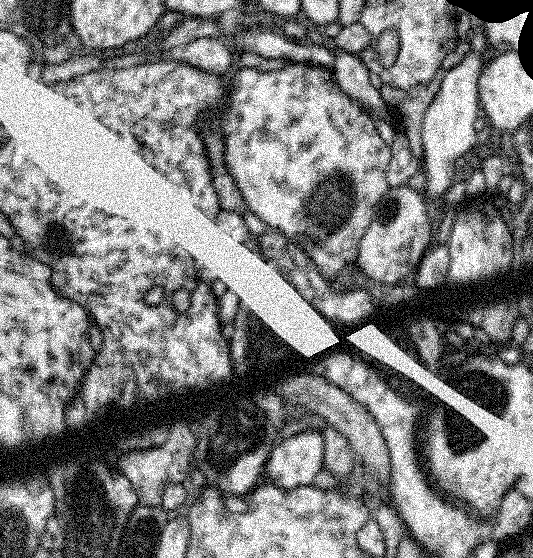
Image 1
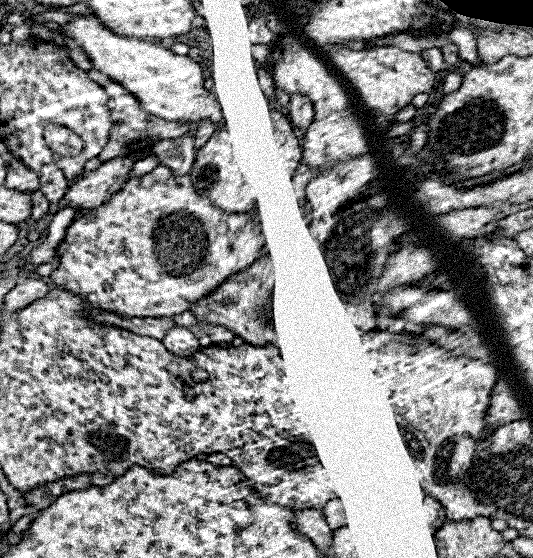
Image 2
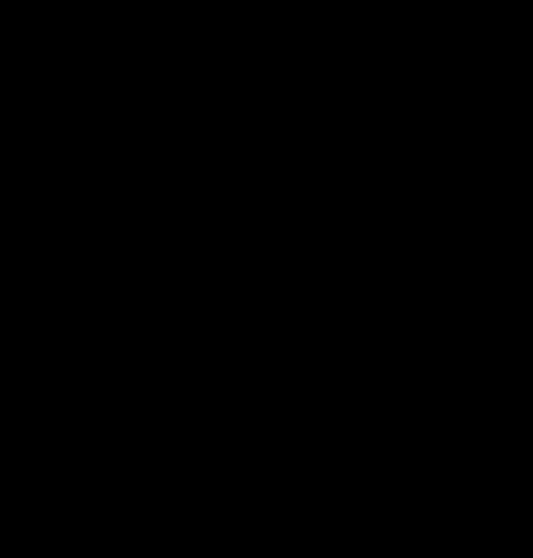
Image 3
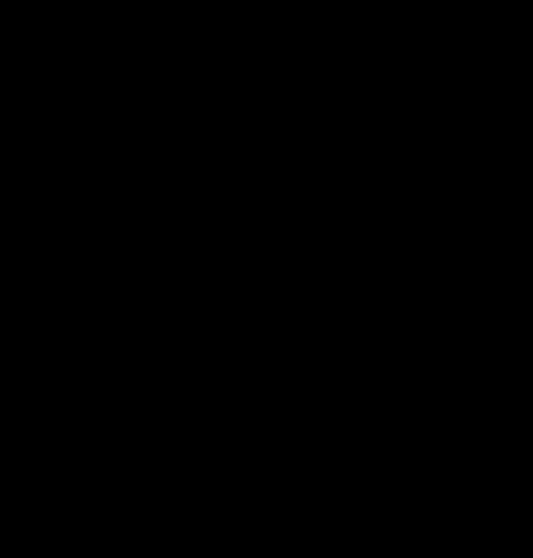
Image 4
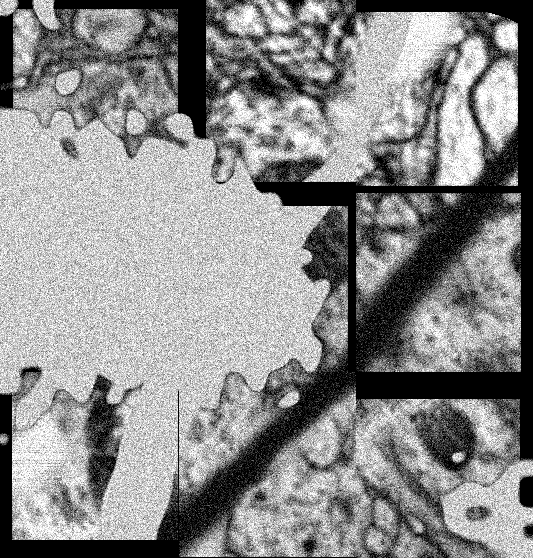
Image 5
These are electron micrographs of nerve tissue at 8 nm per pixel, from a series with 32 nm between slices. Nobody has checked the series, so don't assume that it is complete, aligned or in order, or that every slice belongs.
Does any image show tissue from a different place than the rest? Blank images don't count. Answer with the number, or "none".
none

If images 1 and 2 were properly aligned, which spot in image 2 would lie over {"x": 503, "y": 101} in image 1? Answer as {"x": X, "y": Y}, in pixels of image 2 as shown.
{"x": 158, "y": 15}

